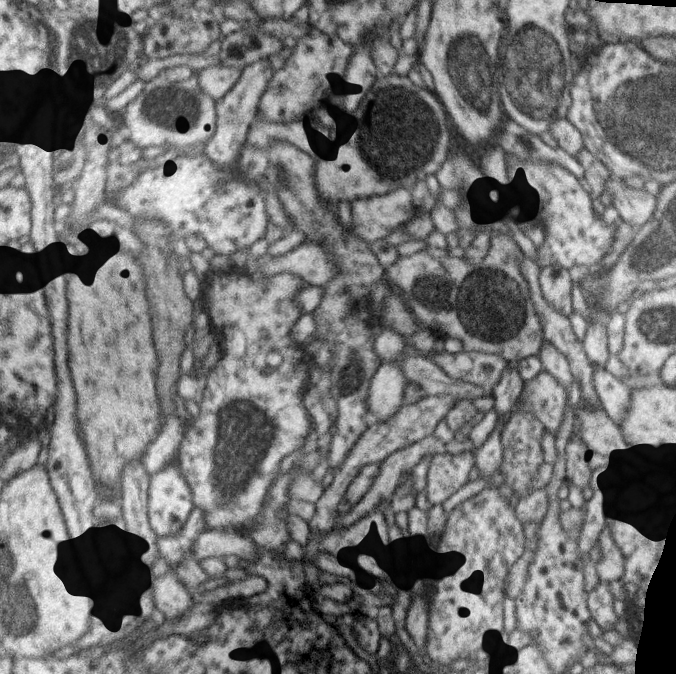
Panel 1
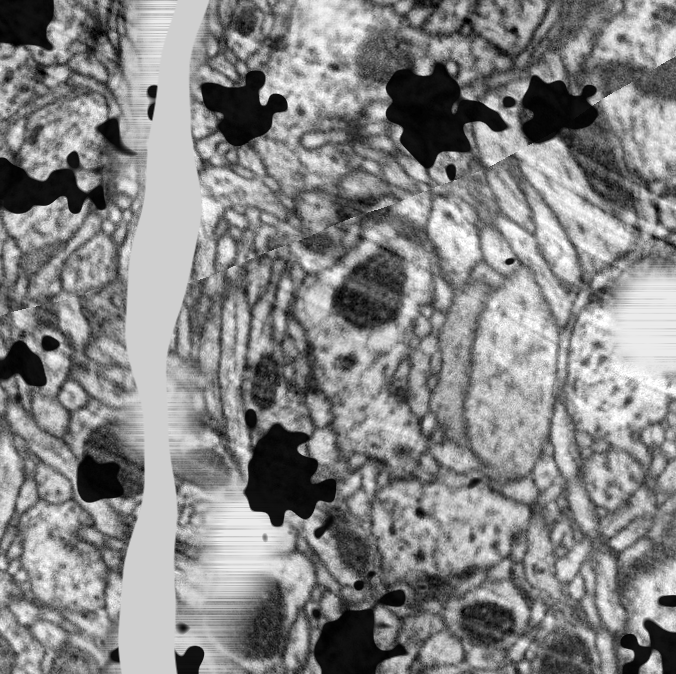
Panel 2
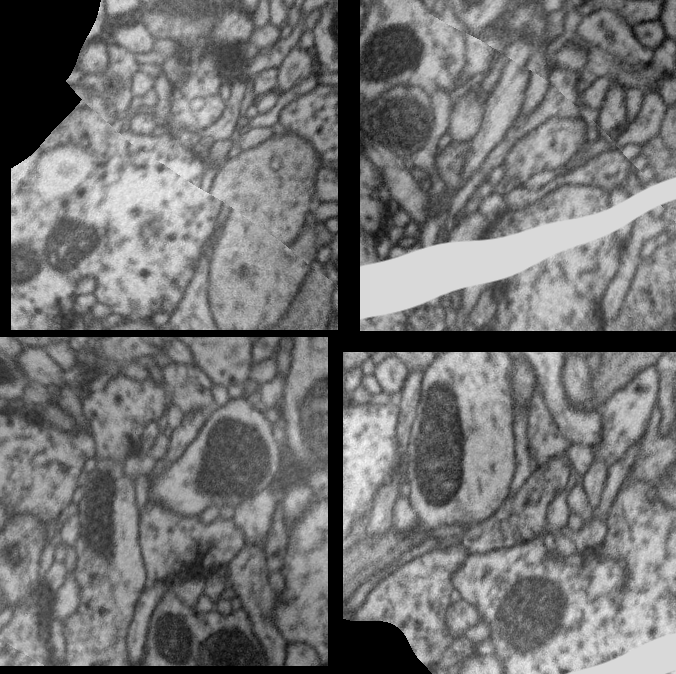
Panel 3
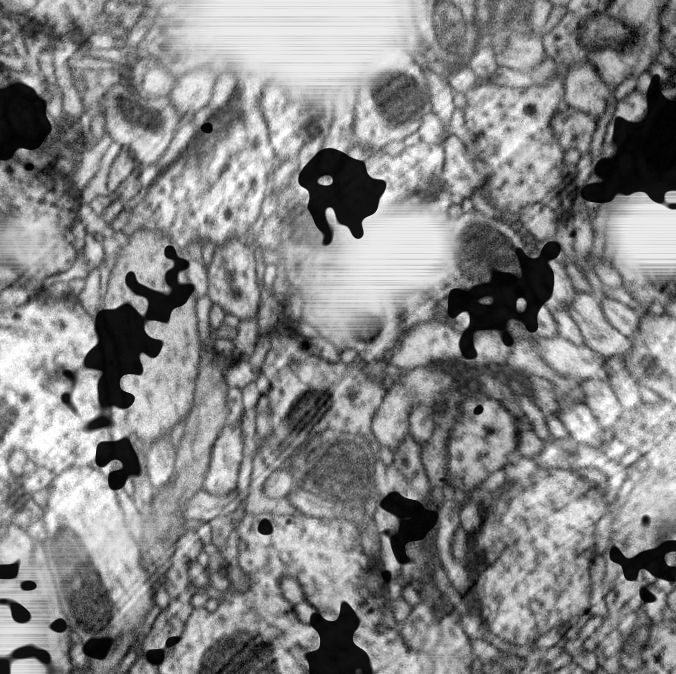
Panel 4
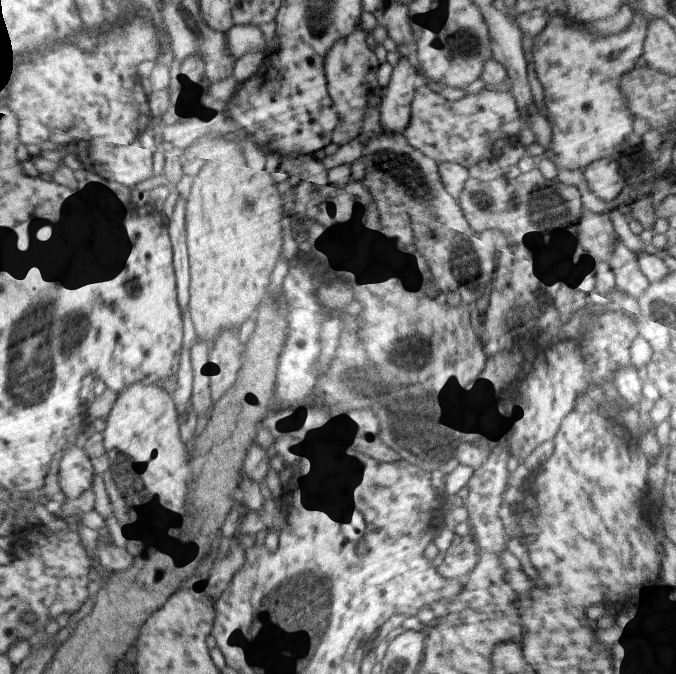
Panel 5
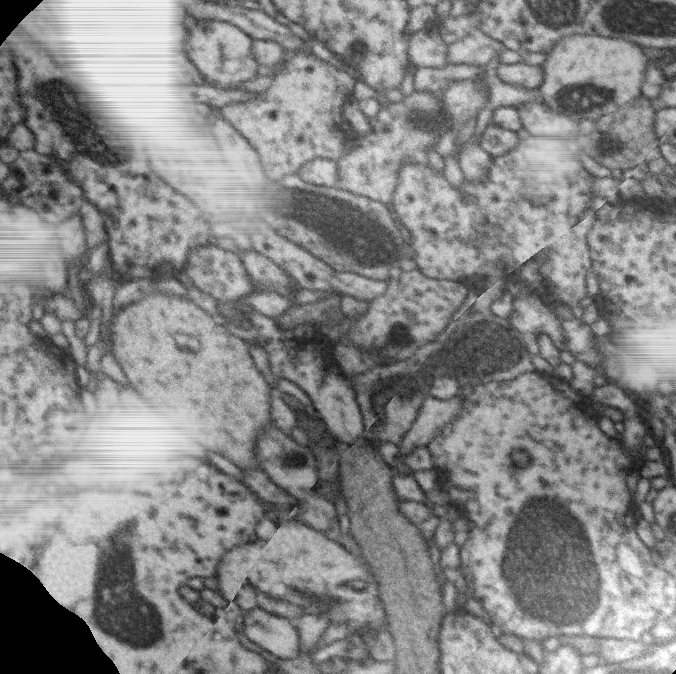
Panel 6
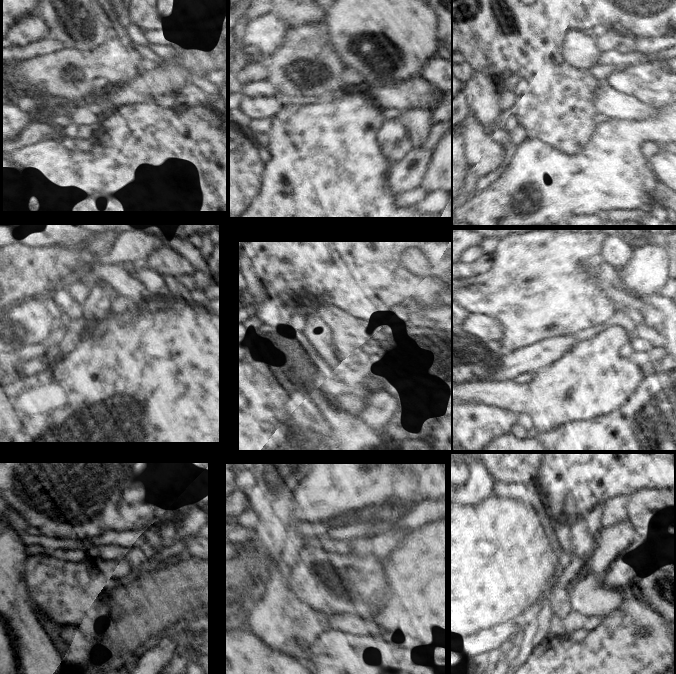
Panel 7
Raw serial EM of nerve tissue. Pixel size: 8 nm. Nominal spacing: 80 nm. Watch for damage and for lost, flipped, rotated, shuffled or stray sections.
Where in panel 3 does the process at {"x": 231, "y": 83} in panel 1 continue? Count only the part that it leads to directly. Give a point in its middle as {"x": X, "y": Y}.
{"x": 39, "y": 367}

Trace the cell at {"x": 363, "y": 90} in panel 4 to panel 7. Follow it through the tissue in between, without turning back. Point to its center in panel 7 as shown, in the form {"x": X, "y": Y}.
{"x": 647, "y": 273}

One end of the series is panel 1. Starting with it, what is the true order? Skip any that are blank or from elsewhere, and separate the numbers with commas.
1, 2, 3, 4, 5, 6, 7

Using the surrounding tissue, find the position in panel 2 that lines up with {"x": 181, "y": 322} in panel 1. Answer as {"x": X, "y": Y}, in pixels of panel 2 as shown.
{"x": 440, "y": 392}

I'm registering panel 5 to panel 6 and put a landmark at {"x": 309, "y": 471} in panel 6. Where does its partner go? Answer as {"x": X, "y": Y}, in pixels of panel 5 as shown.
{"x": 236, "y": 367}

